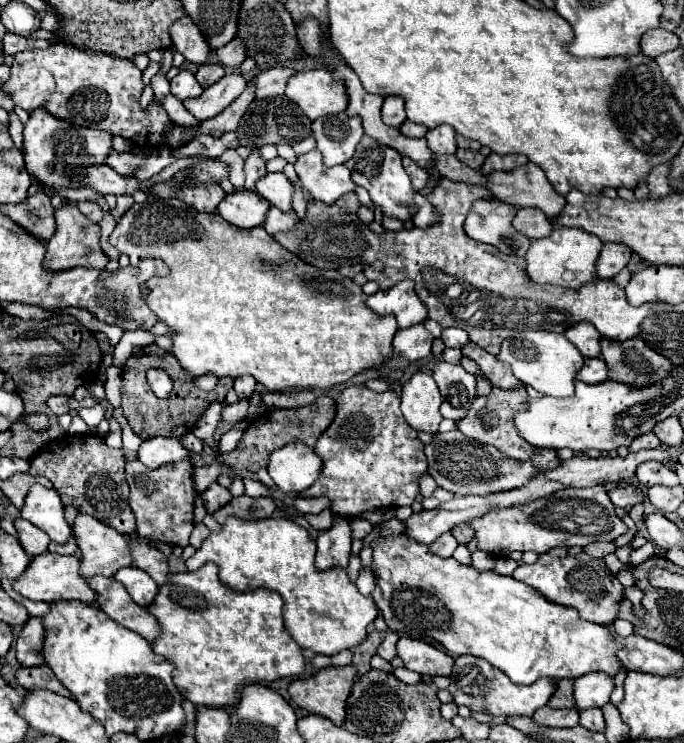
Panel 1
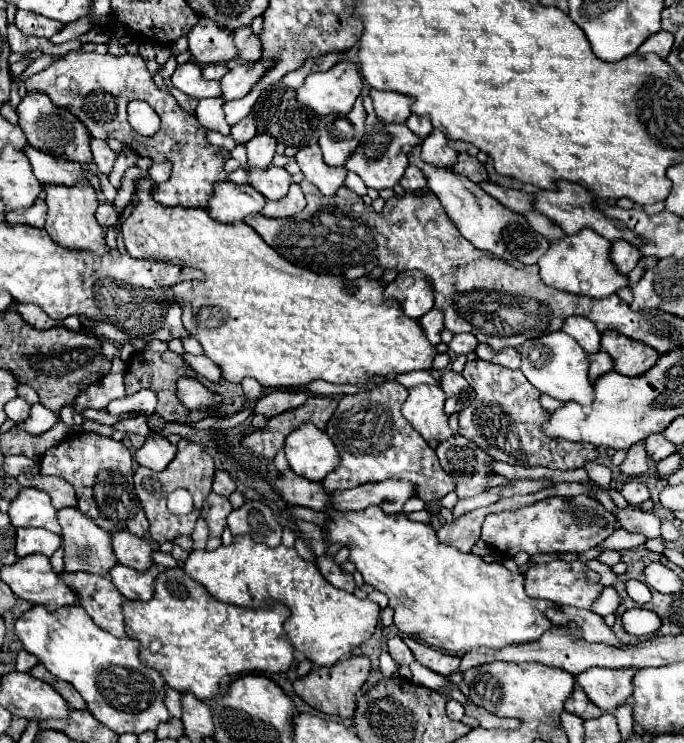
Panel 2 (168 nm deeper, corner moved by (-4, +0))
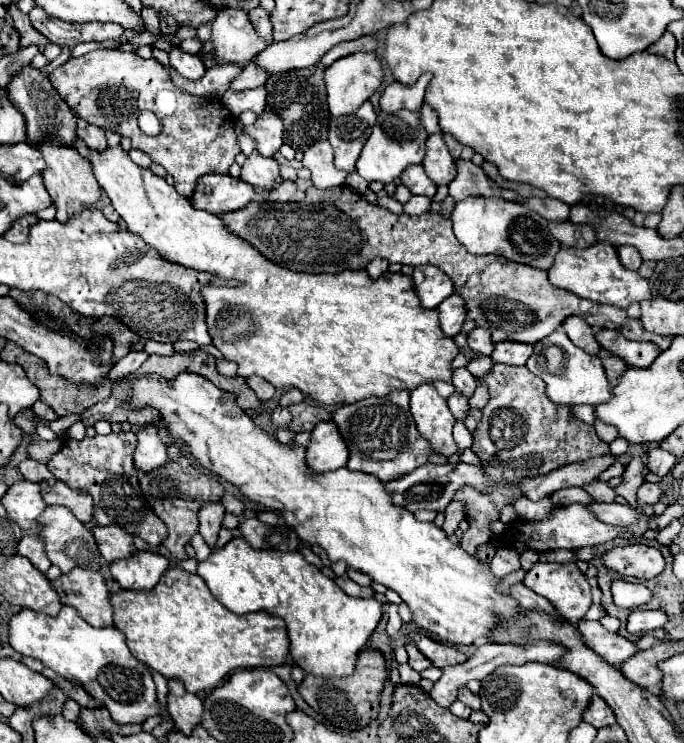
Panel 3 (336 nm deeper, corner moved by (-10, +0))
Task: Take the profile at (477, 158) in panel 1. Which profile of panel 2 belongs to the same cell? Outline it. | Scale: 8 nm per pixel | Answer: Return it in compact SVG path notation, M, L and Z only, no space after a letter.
M460 153L460 155L458 155L458 163L454 165L454 173L462 173L464 177L472 179L474 183L488 181L488 175L486 175L484 165L478 163L476 157L470 157L470 155L466 155L466 153Z

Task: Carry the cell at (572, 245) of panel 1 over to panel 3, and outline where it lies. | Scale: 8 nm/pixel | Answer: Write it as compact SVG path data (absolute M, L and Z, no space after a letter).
M598 241L586 249L576 247L560 247L560 251L554 257L554 265L548 271L550 283L554 287L566 289L570 293L576 293L578 297L596 301L596 303L608 303L616 307L628 307L632 301L648 299L650 289L648 281L640 277L638 273L626 269L616 253L616 247L604 241Z

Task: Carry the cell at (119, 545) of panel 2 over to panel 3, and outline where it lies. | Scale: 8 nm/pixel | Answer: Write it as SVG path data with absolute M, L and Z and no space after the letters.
M112 525L112 527L92 527L92 533L94 533L96 541L98 541L102 557L108 563L128 559L136 551L134 537L128 531L116 527L116 525Z

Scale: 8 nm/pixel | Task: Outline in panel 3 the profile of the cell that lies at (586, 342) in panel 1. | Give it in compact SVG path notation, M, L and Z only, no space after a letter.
M568 317L562 323L562 329L568 333L574 345L578 345L580 349L588 353L598 353L602 349L596 341L596 329L590 327L582 317Z

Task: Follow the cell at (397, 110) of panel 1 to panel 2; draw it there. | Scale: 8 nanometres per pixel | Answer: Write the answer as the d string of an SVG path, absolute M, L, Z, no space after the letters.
M370 89L370 97L372 97L378 119L382 119L386 123L406 123L406 119L412 113L410 107L412 107L414 99L410 99L402 93Z

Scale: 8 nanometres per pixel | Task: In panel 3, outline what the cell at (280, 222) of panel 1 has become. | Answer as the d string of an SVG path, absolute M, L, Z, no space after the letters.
M282 181L276 189L270 191L268 201L288 203L288 201L304 201L304 191L300 191L292 181Z

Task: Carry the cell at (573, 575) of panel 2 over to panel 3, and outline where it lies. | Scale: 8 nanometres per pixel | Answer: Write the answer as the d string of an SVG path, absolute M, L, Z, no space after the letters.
M538 561L526 573L522 583L528 589L532 589L534 593L538 593L538 595L546 597L548 601L552 601L552 605L560 611L560 615L564 615L564 619L576 619L576 623L586 615L586 611L592 605L588 579L584 577L584 573L580 573L576 563L542 563L542 561Z

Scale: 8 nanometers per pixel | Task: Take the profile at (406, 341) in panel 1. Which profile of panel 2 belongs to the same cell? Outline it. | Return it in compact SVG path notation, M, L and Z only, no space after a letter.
M436 307L432 311L428 311L424 317L420 317L420 325L426 333L426 337L430 339L432 345L438 345L440 343L440 333L444 329L444 323L442 323L442 313L436 311Z

